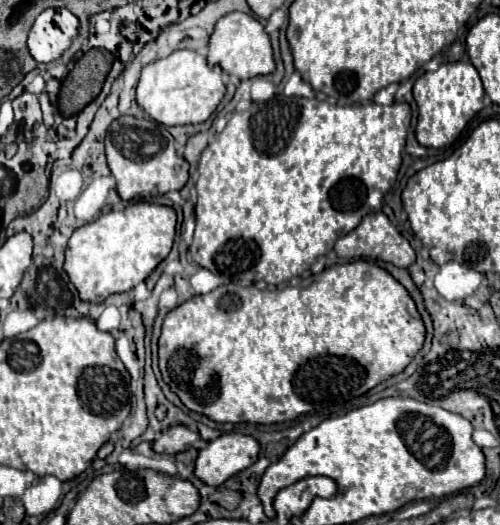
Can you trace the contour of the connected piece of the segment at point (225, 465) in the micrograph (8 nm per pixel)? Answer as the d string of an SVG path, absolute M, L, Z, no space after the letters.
M222 434L196 458L194 474L208 486L220 486L258 460L260 444L246 434Z

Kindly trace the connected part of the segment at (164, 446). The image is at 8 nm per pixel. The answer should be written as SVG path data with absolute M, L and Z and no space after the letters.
M172 426L158 440L152 442L152 450L158 454L172 454L174 456L174 454L188 450L196 440L200 440L198 432L192 432L186 426Z

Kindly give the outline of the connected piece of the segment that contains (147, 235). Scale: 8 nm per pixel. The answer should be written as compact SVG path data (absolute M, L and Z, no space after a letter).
M138 202L120 212L106 212L78 228L68 242L64 270L76 286L82 302L102 304L110 294L130 292L170 254L174 242L176 212L168 206Z

